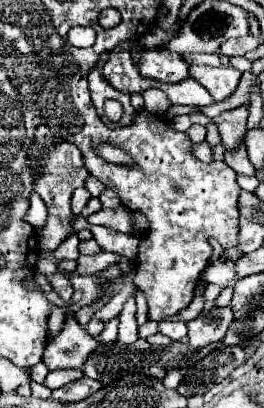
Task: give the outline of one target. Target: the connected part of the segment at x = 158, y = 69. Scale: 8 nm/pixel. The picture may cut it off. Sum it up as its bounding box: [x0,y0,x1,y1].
[137,48,189,83]

